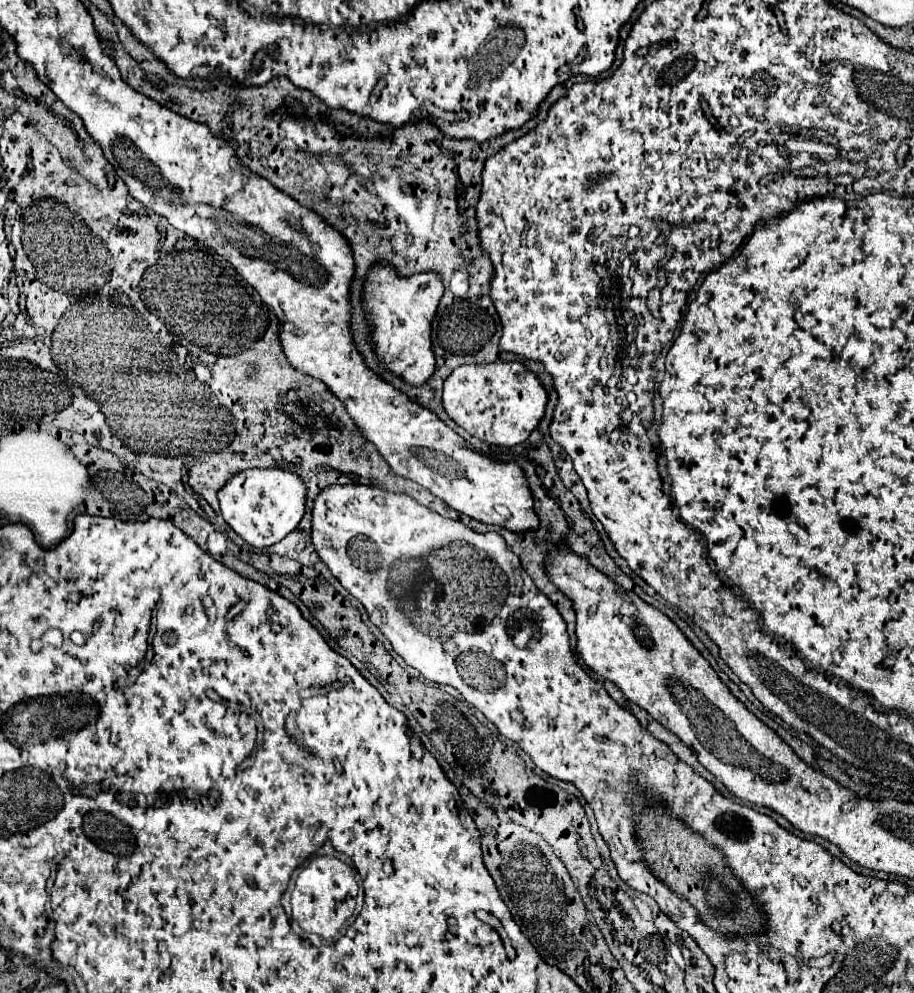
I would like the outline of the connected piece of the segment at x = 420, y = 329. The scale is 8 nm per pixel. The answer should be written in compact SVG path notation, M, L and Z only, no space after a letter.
M373 267L363 289L363 307L373 323L371 339L375 353L383 365L403 377L411 385L425 383L435 371L431 351L431 321L443 297L443 281L437 273L421 273L413 277L397 277L393 267Z

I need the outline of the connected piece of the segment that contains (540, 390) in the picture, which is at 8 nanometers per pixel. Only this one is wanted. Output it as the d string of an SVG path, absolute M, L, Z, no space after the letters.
M518 361L461 365L443 387L443 407L459 427L489 445L507 449L523 443L537 429L547 401L549 395L539 377Z

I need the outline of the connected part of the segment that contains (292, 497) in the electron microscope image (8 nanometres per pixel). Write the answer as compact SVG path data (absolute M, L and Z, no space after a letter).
M247 469L237 473L219 493L221 513L227 525L251 547L263 549L279 543L289 535L305 515L307 485L303 479L285 469Z

